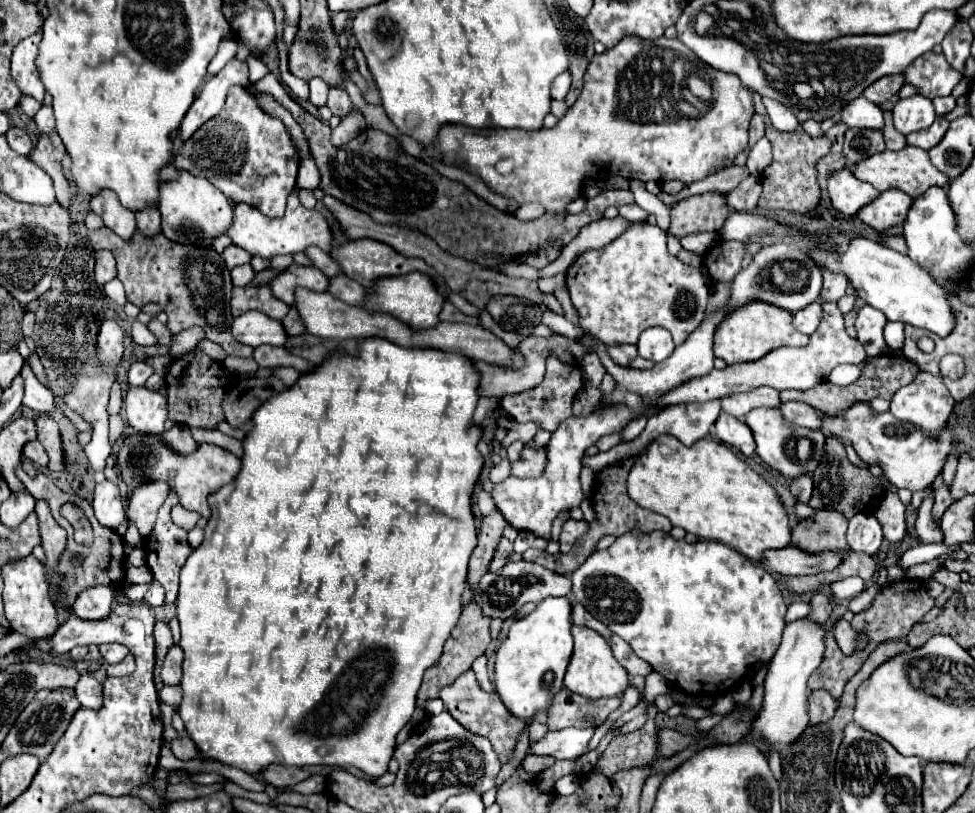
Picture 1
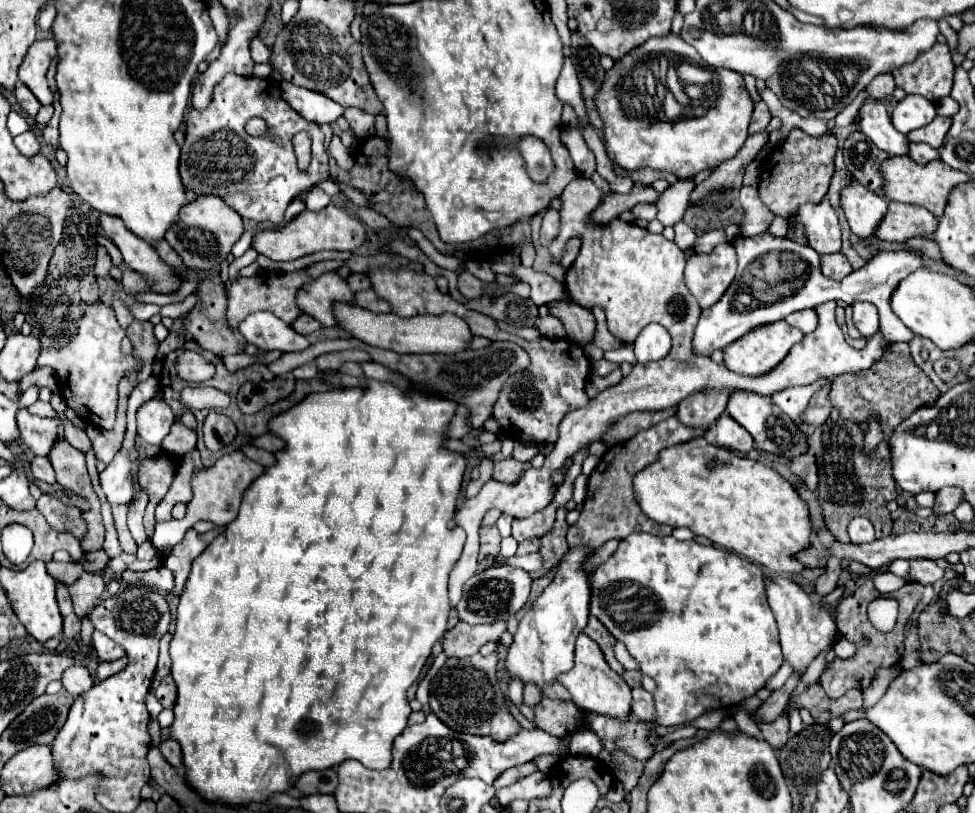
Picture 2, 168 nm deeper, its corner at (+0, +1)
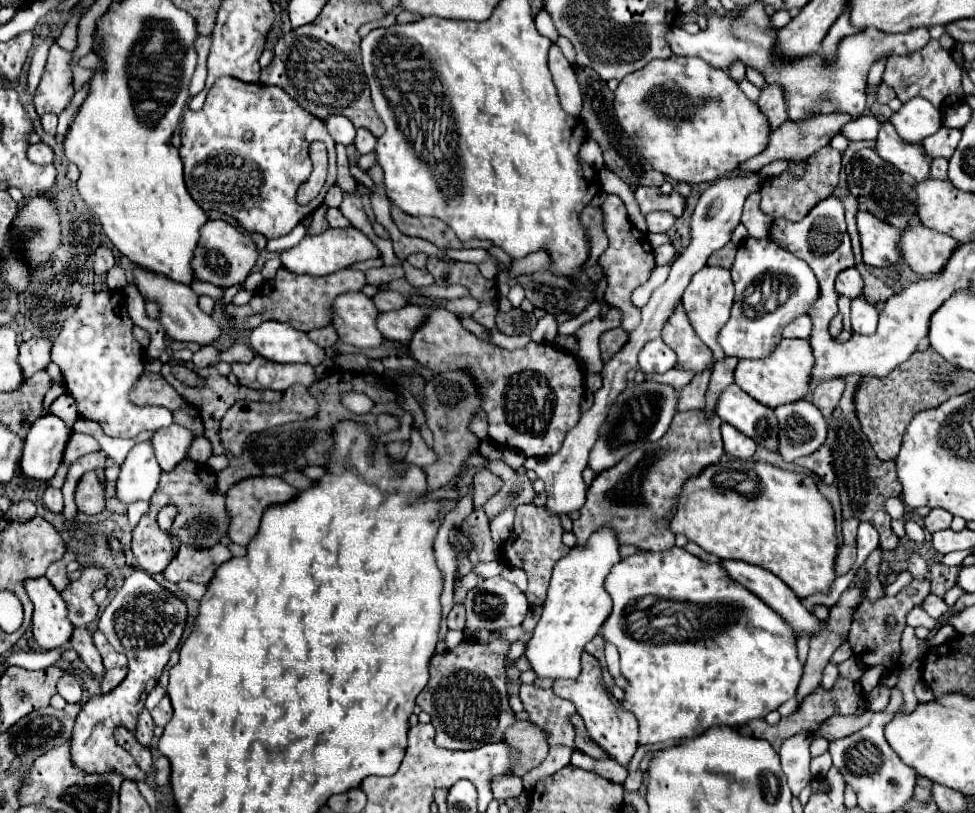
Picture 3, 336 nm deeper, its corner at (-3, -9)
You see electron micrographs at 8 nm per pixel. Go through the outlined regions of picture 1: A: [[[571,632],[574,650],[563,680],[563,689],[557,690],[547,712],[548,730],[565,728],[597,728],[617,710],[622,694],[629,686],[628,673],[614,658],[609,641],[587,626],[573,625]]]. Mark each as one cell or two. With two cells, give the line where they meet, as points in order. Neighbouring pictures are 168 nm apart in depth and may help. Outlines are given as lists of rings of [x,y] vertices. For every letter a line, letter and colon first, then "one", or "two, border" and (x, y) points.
A: two, border (564, 688), (589, 699), (614, 695), (621, 697)

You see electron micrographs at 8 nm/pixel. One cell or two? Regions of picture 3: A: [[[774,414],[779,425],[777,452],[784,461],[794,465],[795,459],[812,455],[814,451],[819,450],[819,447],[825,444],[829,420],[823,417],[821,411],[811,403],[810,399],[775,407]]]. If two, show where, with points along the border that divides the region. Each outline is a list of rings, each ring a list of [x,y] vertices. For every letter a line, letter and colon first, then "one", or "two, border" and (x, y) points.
A: one

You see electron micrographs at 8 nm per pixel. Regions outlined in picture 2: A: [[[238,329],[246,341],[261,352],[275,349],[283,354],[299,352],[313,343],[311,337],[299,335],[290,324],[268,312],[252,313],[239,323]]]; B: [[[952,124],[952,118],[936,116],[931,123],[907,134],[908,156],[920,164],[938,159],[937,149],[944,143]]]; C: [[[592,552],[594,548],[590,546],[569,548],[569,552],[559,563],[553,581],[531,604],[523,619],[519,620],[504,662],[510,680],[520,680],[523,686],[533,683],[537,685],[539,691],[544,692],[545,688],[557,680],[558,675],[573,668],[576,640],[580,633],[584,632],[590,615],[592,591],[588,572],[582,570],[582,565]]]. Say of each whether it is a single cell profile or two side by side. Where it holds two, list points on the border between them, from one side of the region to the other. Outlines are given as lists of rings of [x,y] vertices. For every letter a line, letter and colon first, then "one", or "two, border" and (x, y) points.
A: one
B: two, border (908, 142), (924, 142), (936, 149)
C: one

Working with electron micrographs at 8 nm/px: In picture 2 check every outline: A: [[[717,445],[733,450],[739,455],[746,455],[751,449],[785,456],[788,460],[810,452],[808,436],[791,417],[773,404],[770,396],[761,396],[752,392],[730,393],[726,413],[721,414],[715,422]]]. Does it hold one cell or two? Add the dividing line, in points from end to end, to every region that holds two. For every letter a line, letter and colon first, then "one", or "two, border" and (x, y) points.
A: two, border (726, 413), (732, 416), (752, 437), (754, 446)

